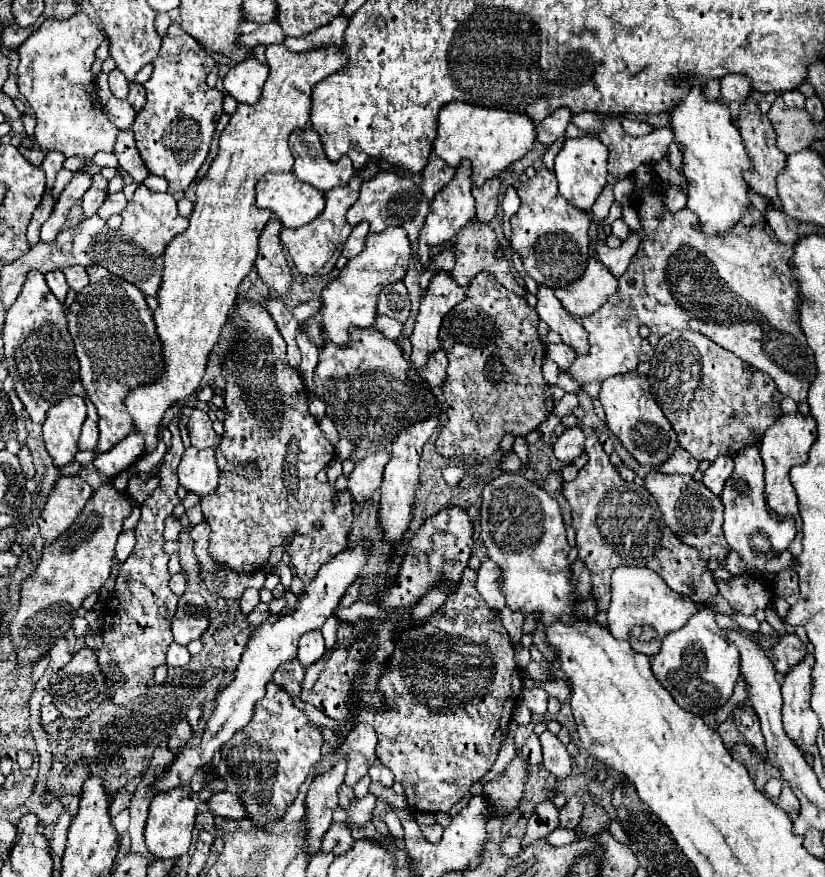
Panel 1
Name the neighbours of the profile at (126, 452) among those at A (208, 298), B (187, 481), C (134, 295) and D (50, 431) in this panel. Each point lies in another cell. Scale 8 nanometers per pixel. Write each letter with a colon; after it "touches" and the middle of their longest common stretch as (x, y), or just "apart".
A: touches (143, 442)
B: apart
C: touches (117, 443)
D: apart

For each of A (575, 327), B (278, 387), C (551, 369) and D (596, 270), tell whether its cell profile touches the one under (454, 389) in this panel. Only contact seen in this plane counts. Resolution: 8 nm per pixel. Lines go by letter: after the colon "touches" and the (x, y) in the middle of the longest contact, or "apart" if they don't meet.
A: touches (537, 312)
B: apart
C: touches (542, 372)
D: apart

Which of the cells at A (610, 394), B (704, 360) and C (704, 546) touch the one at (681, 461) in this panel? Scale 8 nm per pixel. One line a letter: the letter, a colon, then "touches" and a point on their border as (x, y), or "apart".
A: touches (669, 457)
B: touches (689, 453)
C: touches (674, 473)

